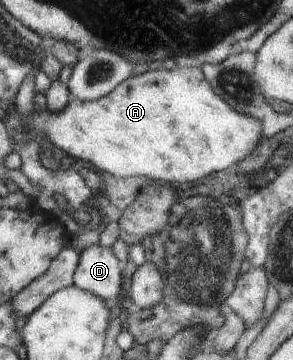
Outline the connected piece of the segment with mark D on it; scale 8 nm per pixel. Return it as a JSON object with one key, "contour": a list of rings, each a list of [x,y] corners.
{"contour":[[[93,244],[84,248],[79,255],[79,262],[73,275],[73,285],[97,295],[99,298],[105,299],[108,304],[113,305],[117,303],[118,293],[120,293],[122,269],[123,264],[112,252],[112,247]]]}

